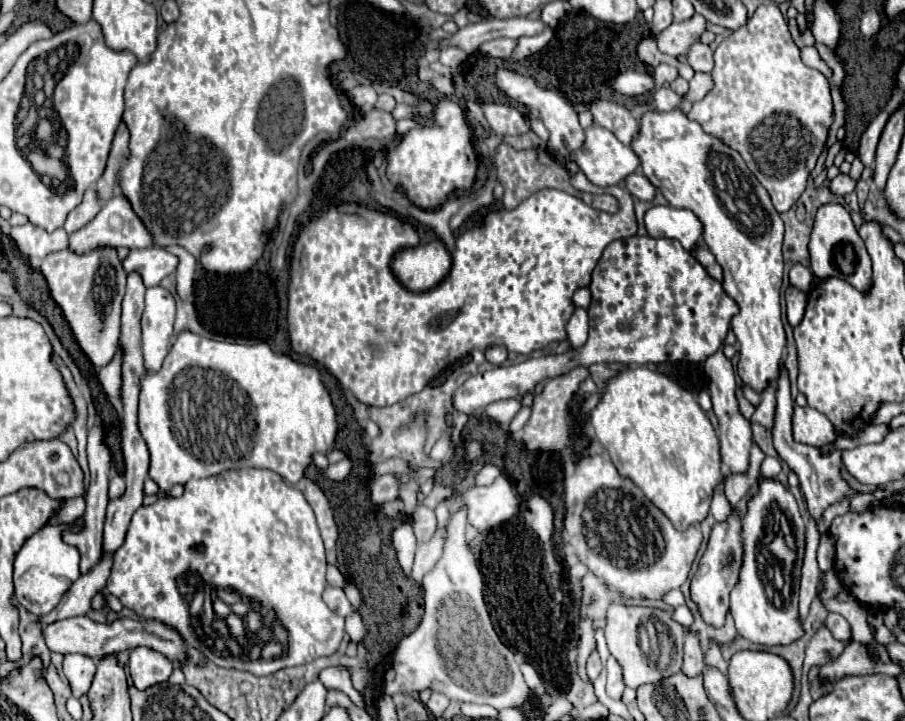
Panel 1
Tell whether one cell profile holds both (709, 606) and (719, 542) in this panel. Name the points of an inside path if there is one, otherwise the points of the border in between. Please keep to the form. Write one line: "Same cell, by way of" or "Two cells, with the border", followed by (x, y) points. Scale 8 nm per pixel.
Same cell, by way of (712, 574)

